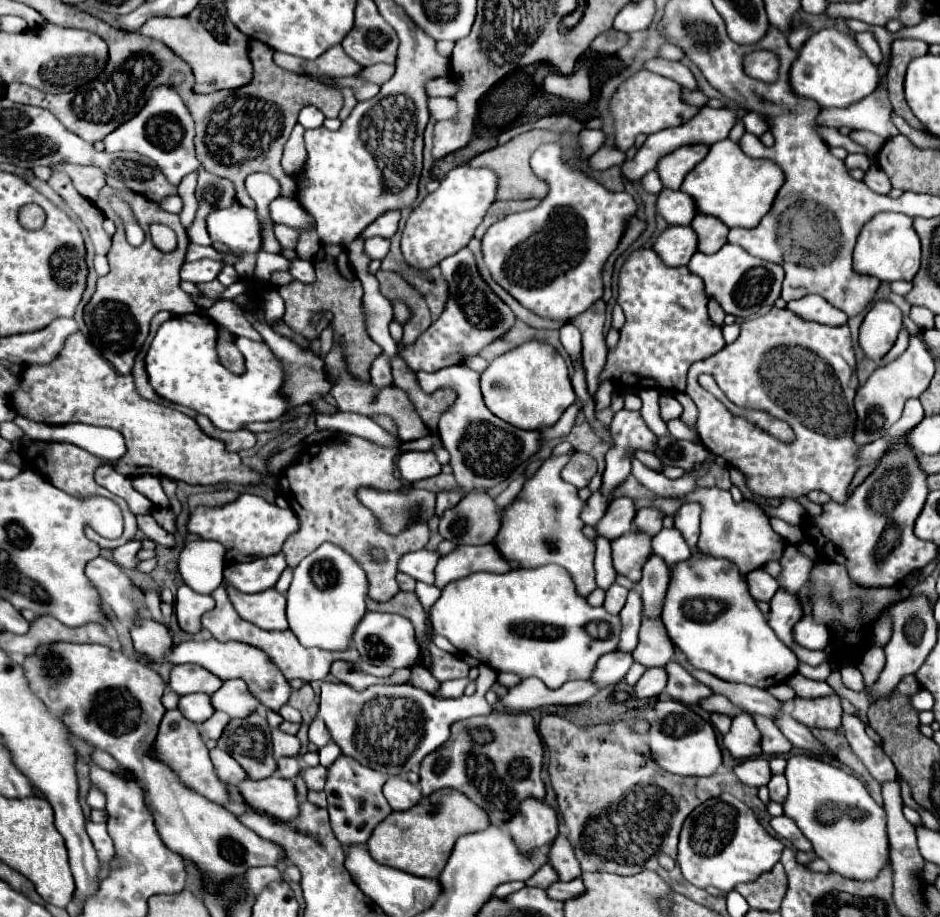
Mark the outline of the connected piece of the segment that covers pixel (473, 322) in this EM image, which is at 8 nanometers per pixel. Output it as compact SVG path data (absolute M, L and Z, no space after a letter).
M468 247L446 257L440 263L440 269L442 277L448 281L448 301L444 313L414 345L398 351L412 371L438 371L450 365L460 365L464 357L478 355L486 345L500 339L516 325L514 311L482 279L476 259Z

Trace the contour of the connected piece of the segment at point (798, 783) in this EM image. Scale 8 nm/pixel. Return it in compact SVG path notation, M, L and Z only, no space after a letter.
M808 753L792 755L784 775L790 789L784 813L798 823L818 857L828 861L832 871L850 879L874 879L888 861L886 811L870 797L864 783Z

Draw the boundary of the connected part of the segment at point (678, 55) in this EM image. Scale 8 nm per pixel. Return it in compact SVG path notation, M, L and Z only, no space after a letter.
M668 43L668 45L664 45L664 47L660 49L660 57L666 57L666 59L678 59L678 61L680 61L680 59L686 57L686 53L684 53L680 47Z

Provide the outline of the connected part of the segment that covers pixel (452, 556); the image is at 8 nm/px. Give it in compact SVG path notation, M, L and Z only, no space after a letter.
M458 545L452 553L440 557L436 565L436 587L446 587L450 581L468 577L478 571L490 573L508 573L512 567L510 563L498 553L498 549L488 545Z

